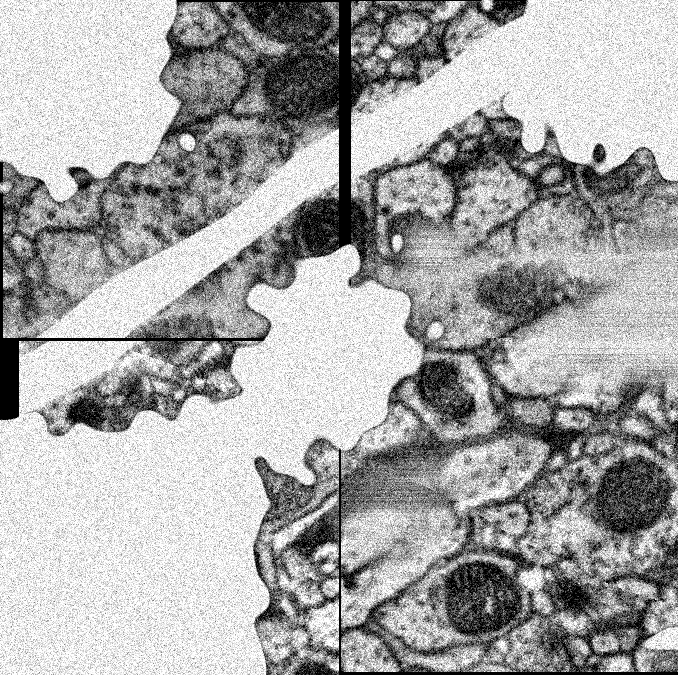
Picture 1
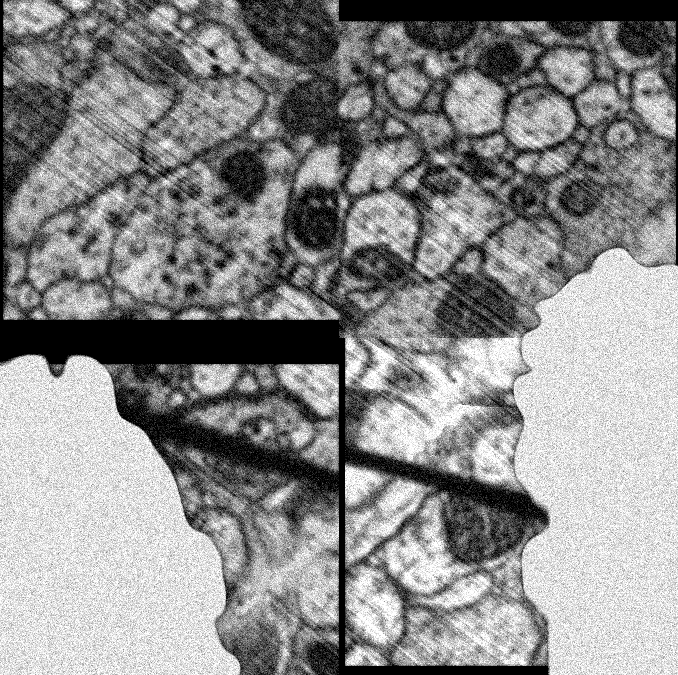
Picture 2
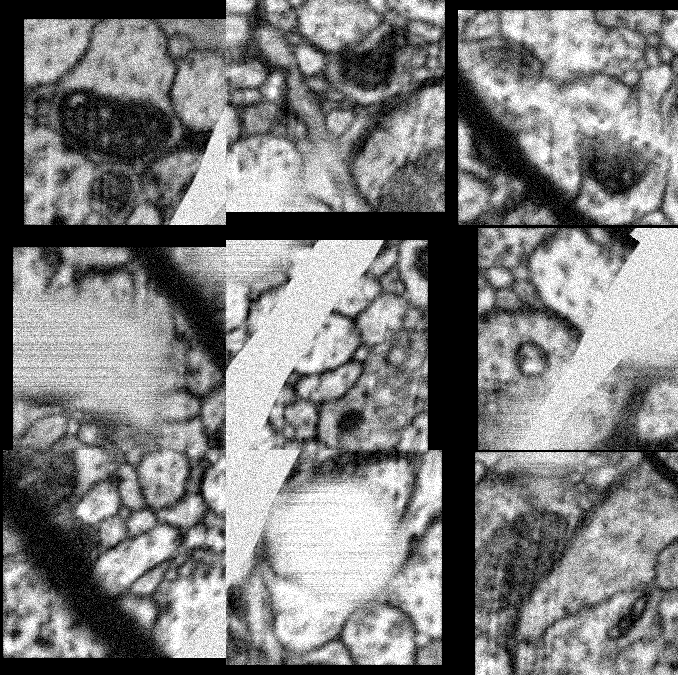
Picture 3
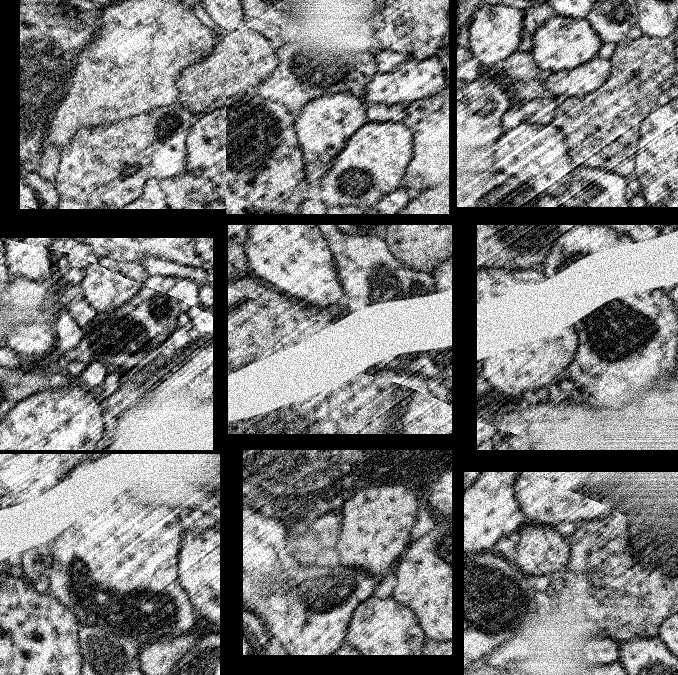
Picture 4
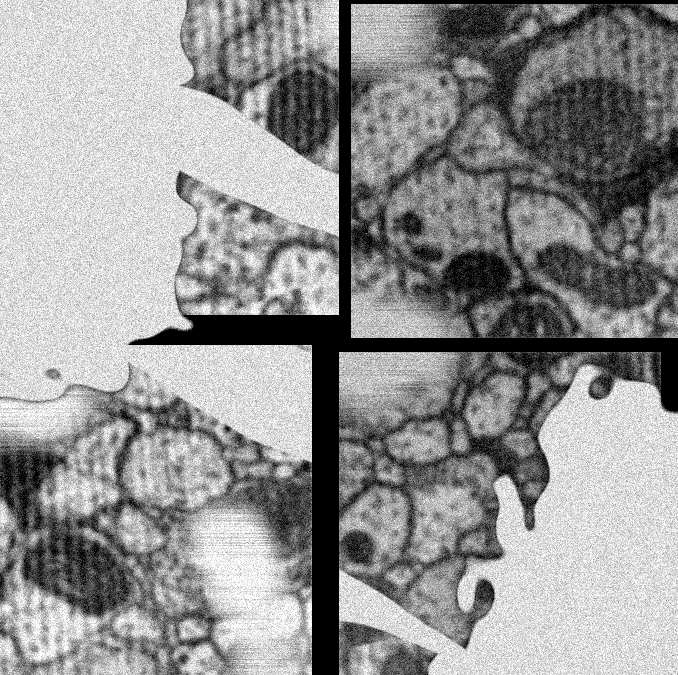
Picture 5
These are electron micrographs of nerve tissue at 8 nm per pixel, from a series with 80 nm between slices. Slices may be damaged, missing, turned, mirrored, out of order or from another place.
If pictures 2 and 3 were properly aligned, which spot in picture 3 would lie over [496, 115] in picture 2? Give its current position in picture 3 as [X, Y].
[234, 314]

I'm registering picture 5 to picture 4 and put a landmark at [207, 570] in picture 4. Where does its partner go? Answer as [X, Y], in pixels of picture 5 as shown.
[532, 232]

